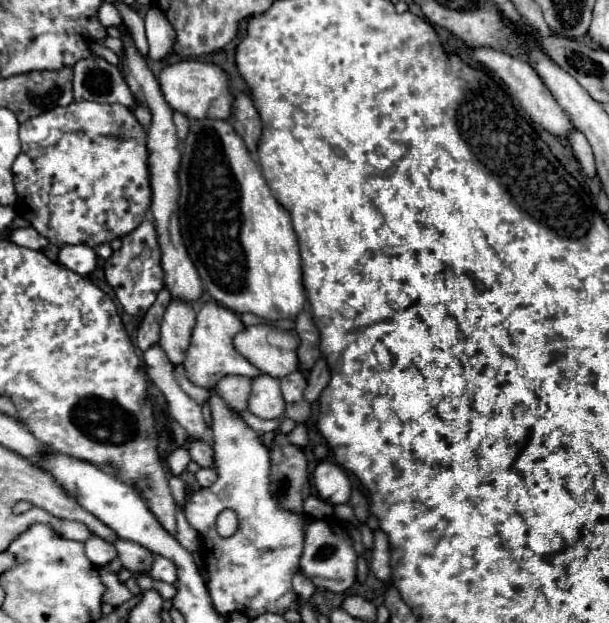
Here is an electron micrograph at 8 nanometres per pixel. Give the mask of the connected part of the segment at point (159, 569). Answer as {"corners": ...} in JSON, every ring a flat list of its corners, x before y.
{"corners":[[157,555,157,557,155,557,155,561,153,561,153,567,151,567,149,575,151,575,153,579,165,581,165,583,175,583,175,579,177,579,175,565,173,565,169,559,161,557,161,555]]}

